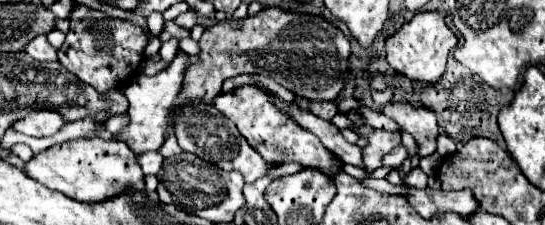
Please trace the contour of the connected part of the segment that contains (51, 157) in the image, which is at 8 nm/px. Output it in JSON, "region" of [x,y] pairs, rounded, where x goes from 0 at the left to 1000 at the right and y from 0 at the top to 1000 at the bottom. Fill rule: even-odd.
{"region":[[[165,613],[165,622],[143,622],[143,631],[117,631],[73,684],[62,684],[62,702],[48,720],[44,747],[48,747],[48,773],[62,791],[66,809],[95,844],[110,844],[132,889],[158,898],[158,907],[194,898],[239,844],[253,844],[268,871],[264,773],[250,720],[250,693],[235,676],[231,640],[220,640],[213,622]]]}

